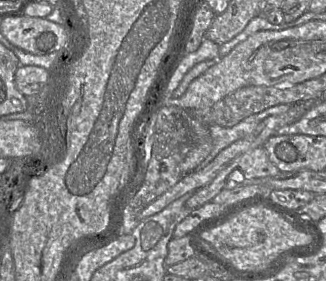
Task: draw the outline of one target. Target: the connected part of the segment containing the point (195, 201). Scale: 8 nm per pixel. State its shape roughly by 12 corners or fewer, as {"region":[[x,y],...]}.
{"region":[[263,146],[235,158],[186,202],[197,209],[223,189],[281,172]]}

